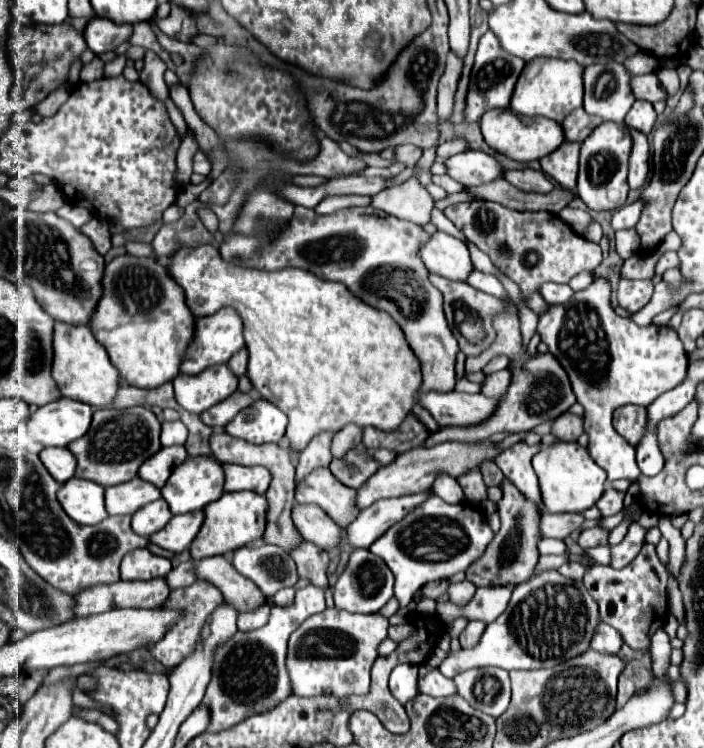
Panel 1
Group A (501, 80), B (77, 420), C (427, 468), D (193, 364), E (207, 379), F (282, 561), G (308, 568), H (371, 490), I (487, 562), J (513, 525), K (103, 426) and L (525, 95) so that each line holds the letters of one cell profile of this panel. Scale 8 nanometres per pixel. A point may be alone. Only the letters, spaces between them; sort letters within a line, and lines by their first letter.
A
B
C H
D
E
F
G
I J
K
L

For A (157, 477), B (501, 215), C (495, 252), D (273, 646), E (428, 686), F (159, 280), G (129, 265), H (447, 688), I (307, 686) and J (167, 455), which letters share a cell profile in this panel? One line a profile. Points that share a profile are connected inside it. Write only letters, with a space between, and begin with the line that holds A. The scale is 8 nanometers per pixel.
A J
B C
D
E H
F G
I

